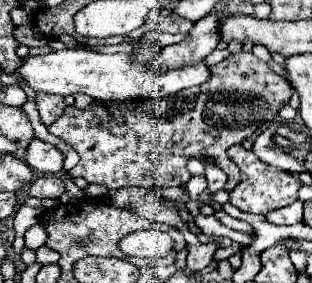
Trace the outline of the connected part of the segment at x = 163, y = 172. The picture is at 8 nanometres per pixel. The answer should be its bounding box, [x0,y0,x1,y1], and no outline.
[47,53,293,205]

